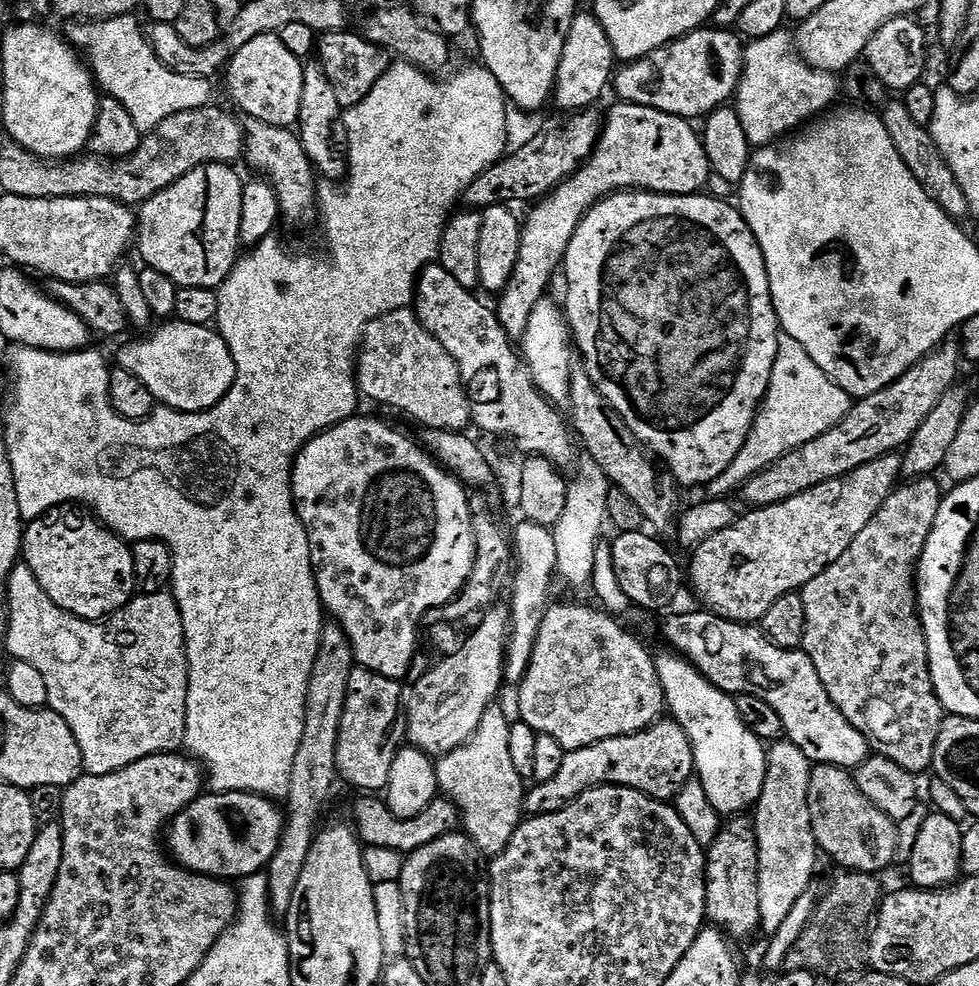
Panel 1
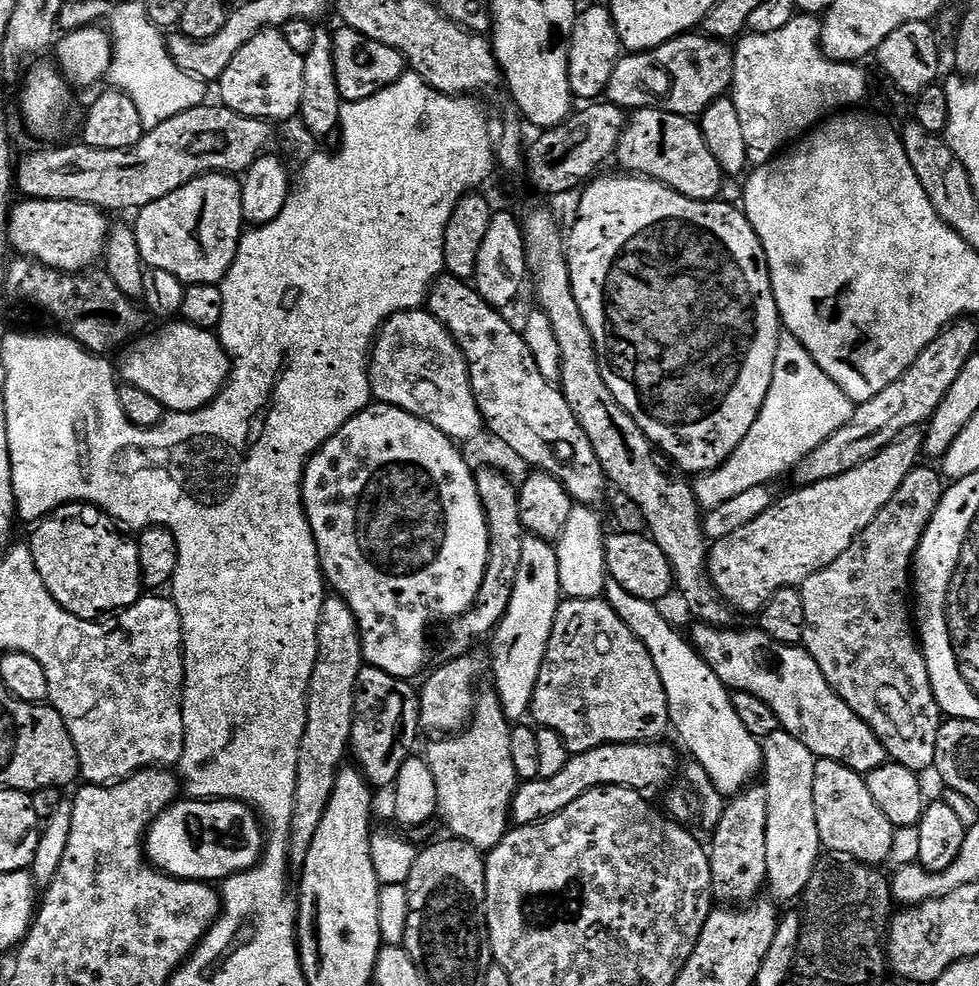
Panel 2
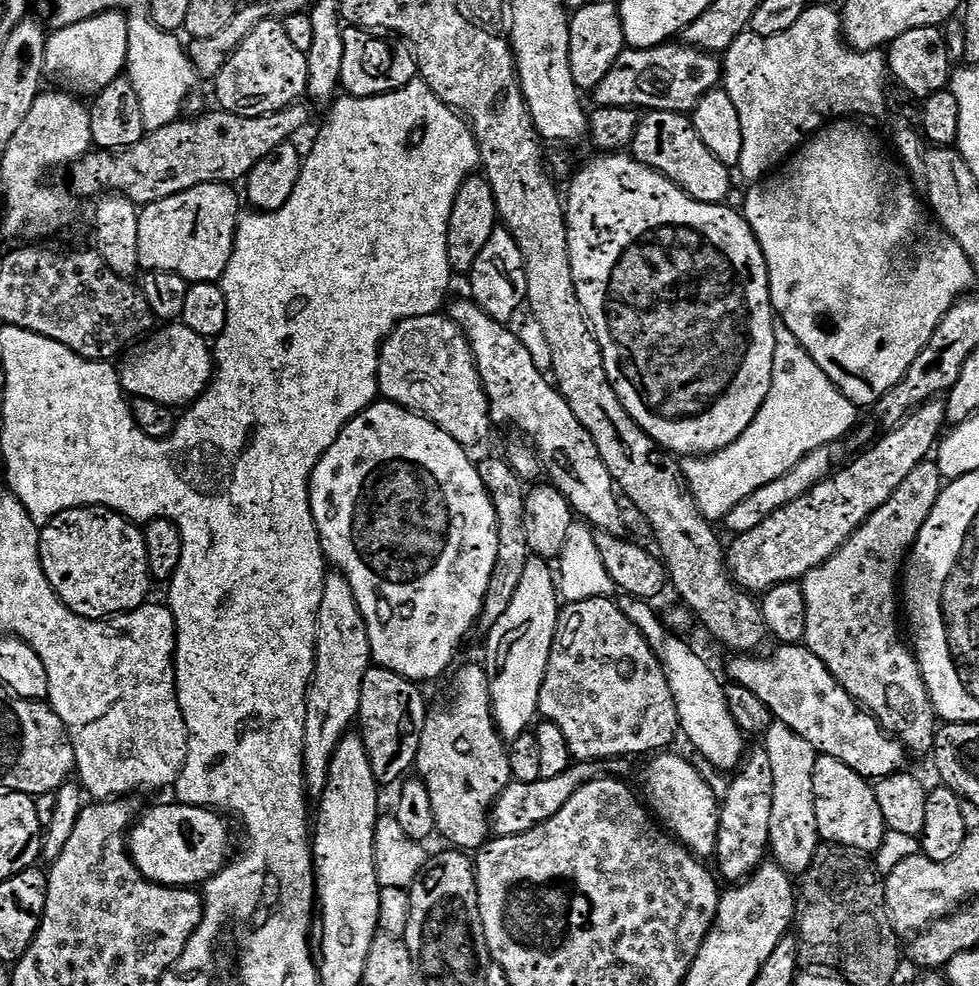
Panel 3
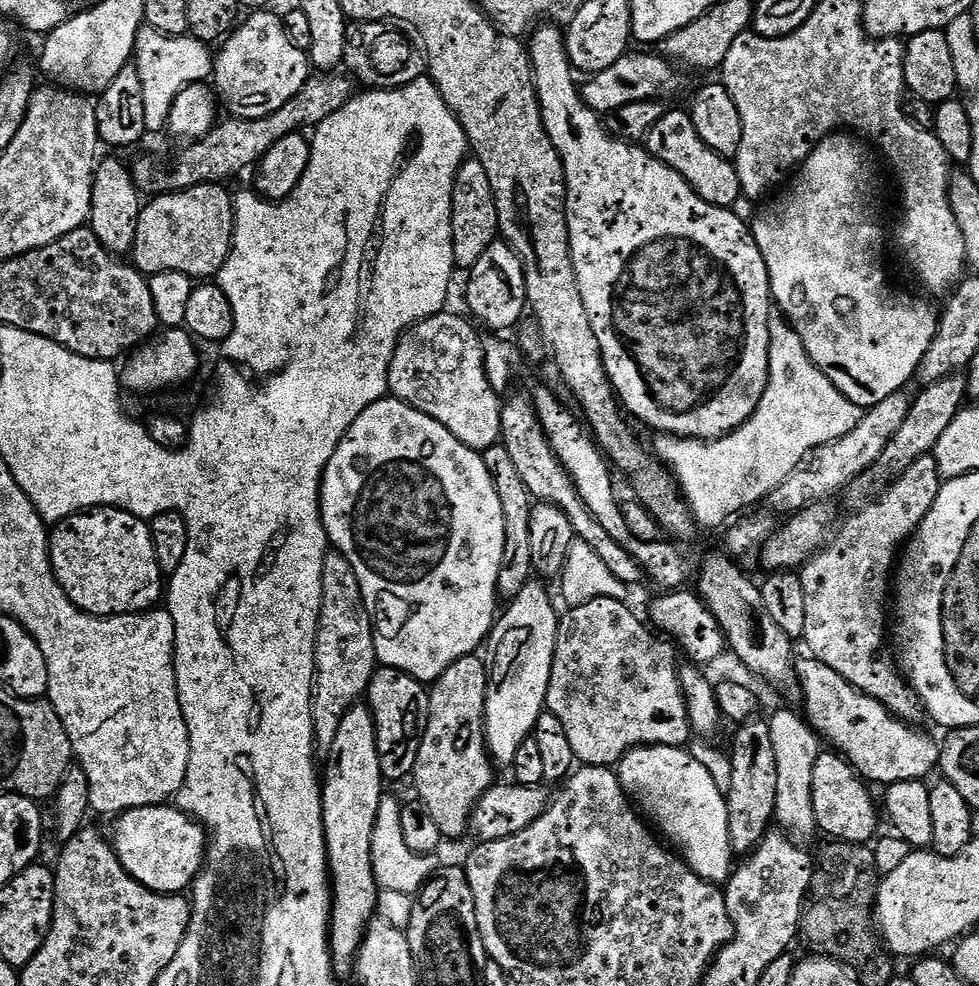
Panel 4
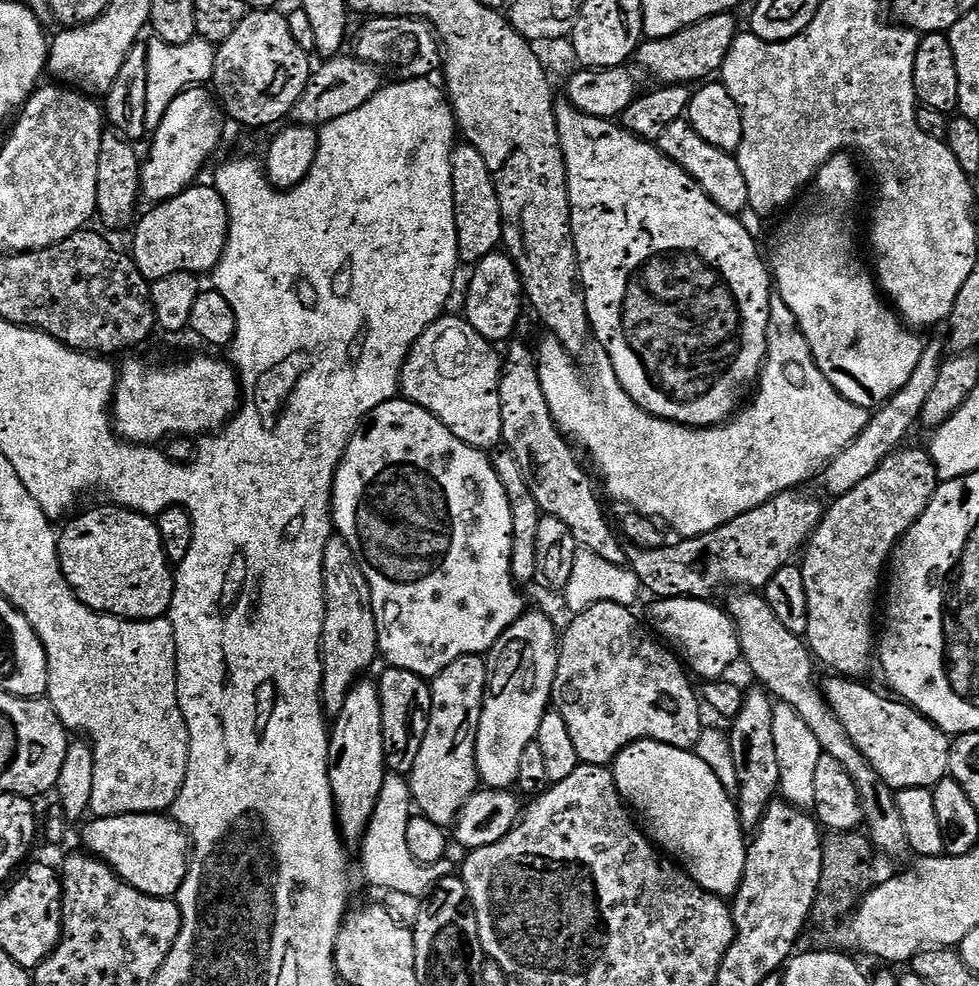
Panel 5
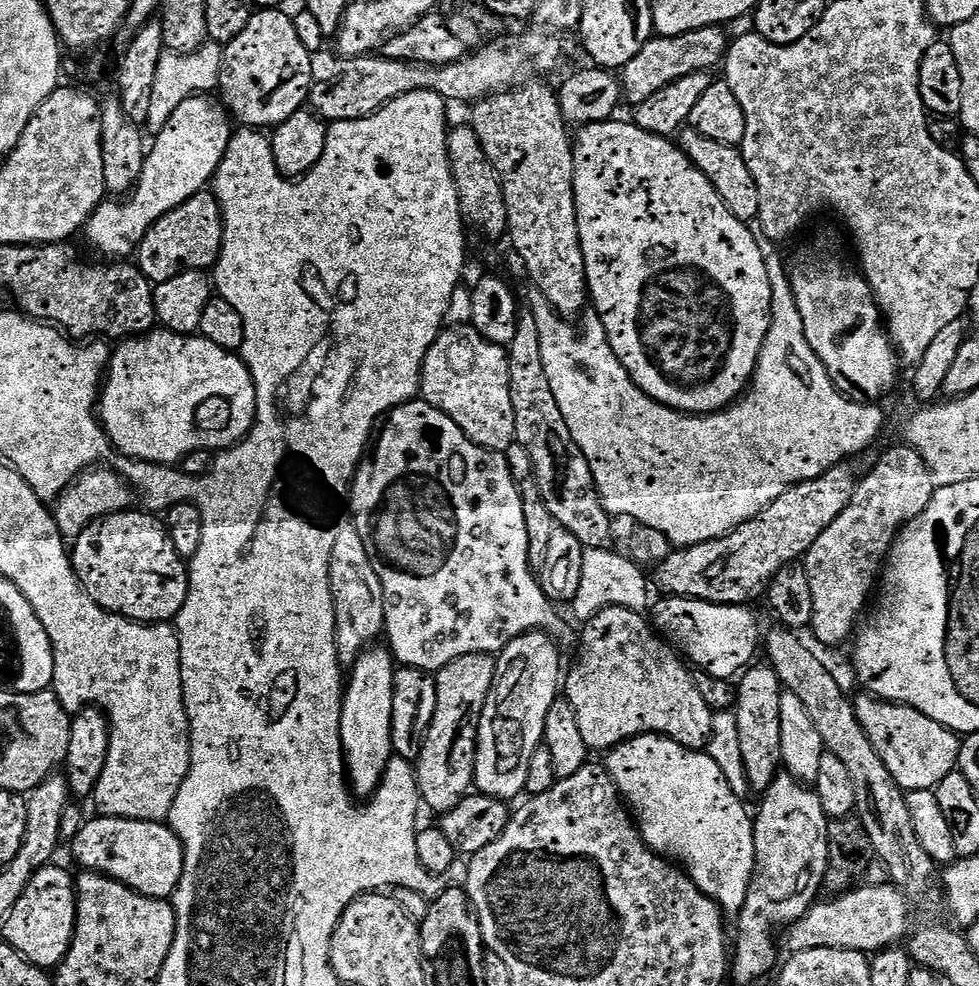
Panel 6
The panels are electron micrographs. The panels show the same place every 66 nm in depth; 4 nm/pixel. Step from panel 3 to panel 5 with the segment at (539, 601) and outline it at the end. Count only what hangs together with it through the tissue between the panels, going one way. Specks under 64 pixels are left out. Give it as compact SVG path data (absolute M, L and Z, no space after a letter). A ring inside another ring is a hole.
M532 610L525 611L523 616L516 619L500 635L498 642L492 648L488 690L484 697L480 725L476 731L476 769L480 772L481 781L487 787L508 790L516 784L518 762L522 762L522 754L526 751L526 746L534 743L538 726L542 726L542 718L545 712L549 711L559 657L558 628L556 632L550 617Z

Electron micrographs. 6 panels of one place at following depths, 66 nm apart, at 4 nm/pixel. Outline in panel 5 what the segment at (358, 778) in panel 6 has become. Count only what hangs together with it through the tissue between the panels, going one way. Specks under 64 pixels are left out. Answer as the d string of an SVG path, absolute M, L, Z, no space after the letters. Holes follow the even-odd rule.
M368 678L361 679L352 687L342 710L334 718L328 742L328 763L338 831L345 841L363 841L368 823L376 815L376 803L386 779L380 690Z

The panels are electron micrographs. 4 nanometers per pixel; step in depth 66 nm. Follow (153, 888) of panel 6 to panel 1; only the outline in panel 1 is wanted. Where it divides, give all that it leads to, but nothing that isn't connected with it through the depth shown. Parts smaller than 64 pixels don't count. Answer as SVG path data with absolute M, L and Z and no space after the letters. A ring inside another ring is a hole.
M209 791L207 794L201 794L196 797L192 804L185 806L179 814L176 815L175 820L172 821L170 827L166 832L166 848L173 860L180 865L181 868L188 868L192 872L196 872L199 876L216 876L219 880L227 880L229 882L243 881L246 876L254 876L263 873L268 867L268 863L274 858L276 847L280 844L280 835L284 832L284 822L286 819L285 813L282 811L275 799L267 796L255 796L252 792L213 792Z

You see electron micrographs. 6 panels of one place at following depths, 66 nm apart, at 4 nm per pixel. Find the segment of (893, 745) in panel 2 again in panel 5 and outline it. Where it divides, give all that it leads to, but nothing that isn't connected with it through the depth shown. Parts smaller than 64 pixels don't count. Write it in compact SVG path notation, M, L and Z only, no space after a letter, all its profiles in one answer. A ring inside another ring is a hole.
M897 450L891 456L880 464L878 470L874 470L874 474L870 474L870 478L866 478L866 482L858 482L858 486L854 486L854 490L850 490L844 496L837 496L831 501L830 507L824 513L824 519L820 521L820 525L816 527L816 531L812 533L806 547L803 549L802 578L806 582L806 606L808 607L808 635L806 643L815 659L821 665L825 664L828 668L833 668L833 673L839 674L845 678L864 678L868 672L868 667L874 664L874 645L878 640L878 632L872 629L872 611L878 608L878 600L876 604L876 591L881 591L882 577L886 572L886 565L892 559L892 553L895 552L897 544L900 543L905 534L914 526L914 522L926 510L926 506L931 502L932 495L936 493L938 487L938 477L936 474L936 465L933 464L931 455L927 451L924 452L904 452L905 450Z

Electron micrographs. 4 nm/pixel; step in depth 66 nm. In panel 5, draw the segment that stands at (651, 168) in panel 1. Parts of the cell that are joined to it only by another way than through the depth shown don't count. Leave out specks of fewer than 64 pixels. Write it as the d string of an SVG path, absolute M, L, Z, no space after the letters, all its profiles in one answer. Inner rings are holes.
M687 119L670 122L667 130L660 135L658 147L675 164L682 166L682 170L686 170L686 174L690 174L690 178L694 178L694 182L702 186L706 195L723 212L739 217L740 211L748 208L746 178L742 178L742 166L738 166L735 155L718 150L718 146L710 146L710 142L706 142L706 138L702 138L702 134L698 134L698 130L694 130L694 126Z

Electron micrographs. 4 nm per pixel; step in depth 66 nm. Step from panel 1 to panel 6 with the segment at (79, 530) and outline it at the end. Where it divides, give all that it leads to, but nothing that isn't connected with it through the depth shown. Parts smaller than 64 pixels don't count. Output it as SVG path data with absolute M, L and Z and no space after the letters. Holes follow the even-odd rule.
M125 510L96 520L70 544L73 573L91 600L116 616L142 624L171 621L186 600L188 569L172 549L161 521L147 511Z

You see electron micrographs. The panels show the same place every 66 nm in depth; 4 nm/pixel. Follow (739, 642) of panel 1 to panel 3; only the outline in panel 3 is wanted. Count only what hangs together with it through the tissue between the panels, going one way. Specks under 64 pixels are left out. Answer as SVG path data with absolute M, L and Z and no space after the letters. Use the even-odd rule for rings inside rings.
M785 644L773 656L736 654L728 664L729 681L756 694L779 723L790 726L794 734L806 738L816 753L846 762L859 776L879 782L905 767L906 749L888 735L876 719L865 712L826 670L821 660L806 646Z

